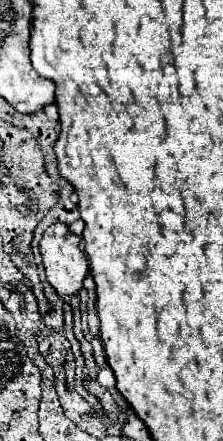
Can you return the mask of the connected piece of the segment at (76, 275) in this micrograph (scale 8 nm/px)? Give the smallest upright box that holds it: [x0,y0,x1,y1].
[39,223,89,297]

